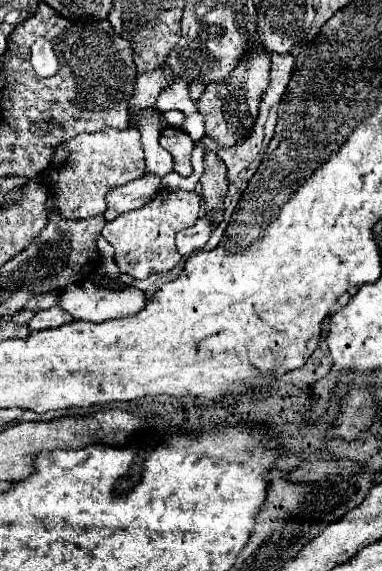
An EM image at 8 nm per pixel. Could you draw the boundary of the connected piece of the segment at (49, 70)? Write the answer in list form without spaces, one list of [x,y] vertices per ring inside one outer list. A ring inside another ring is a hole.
[[[38,38],[30,48],[30,56],[32,56],[30,62],[32,62],[36,74],[42,78],[54,76],[60,70],[60,64],[56,60],[56,54],[54,54],[48,38]]]

